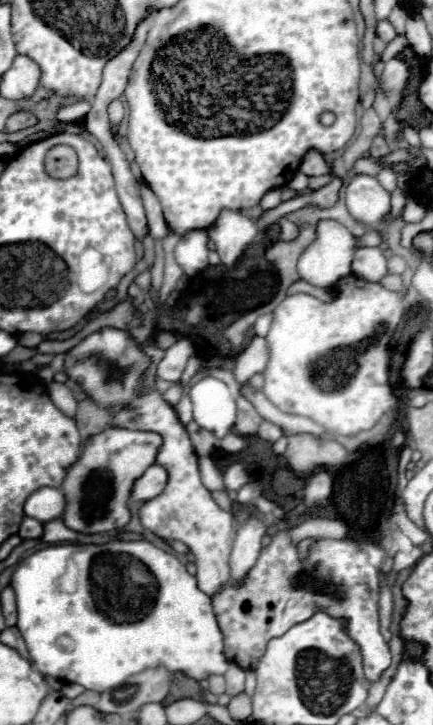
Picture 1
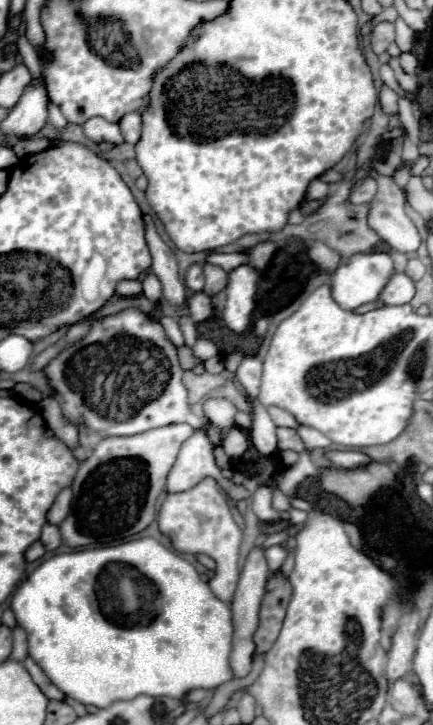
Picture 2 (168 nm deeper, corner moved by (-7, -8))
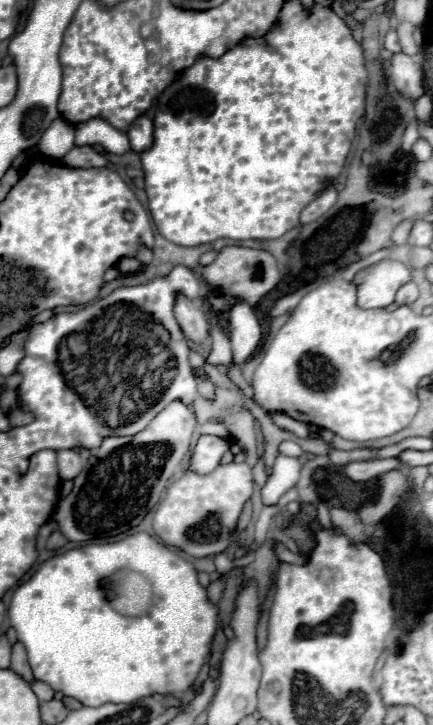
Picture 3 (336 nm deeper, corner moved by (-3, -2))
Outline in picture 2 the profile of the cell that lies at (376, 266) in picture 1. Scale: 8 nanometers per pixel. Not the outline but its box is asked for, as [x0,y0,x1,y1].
[380,274,414,304]

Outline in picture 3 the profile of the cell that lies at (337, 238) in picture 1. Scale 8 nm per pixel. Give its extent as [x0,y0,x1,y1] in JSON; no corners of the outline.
[354,260,412,308]

